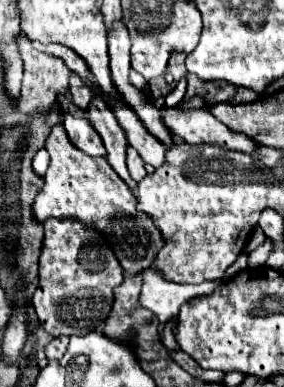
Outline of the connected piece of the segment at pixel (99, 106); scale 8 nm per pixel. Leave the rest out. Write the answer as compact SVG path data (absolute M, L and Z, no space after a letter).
M94 95L92 103L88 105L88 119L92 121L94 129L98 131L98 135L102 137L104 145L106 145L106 159L108 163L114 167L114 171L118 171L118 175L130 185L130 189L138 189L138 185L130 179L128 169L126 169L126 135L124 129L118 125L114 113L110 111L110 107L106 105L106 101L100 95Z

